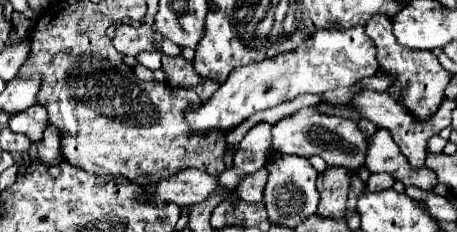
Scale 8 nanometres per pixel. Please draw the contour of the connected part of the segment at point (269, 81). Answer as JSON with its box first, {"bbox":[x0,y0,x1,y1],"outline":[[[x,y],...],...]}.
{"bbox":[185,25,377,131],"outline":[[[357,25],[345,31],[319,29],[295,51],[235,69],[227,83],[223,83],[217,93],[207,103],[203,103],[203,107],[189,109],[185,113],[187,123],[195,125],[199,131],[207,127],[231,129],[257,111],[293,101],[301,93],[323,93],[327,89],[355,85],[365,77],[373,77],[377,69],[377,49],[365,35],[365,25]]]}

